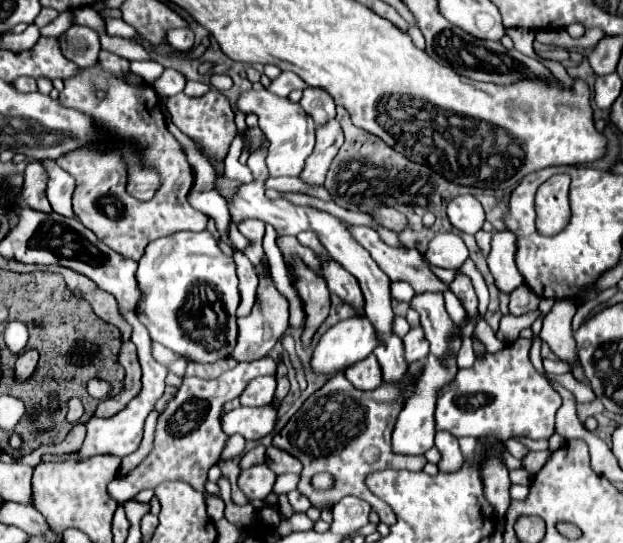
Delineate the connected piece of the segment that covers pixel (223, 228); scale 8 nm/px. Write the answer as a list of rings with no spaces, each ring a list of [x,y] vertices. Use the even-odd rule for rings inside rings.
[[[211,190],[208,192],[191,191],[188,199],[195,210],[199,210],[199,212],[203,212],[205,216],[209,216],[211,220],[215,220],[217,230],[219,230],[219,234],[221,234],[221,240],[235,248],[235,244],[231,242],[231,238],[229,238],[229,234],[227,234],[227,228],[231,226],[231,216],[229,216],[225,198],[216,190]]]

